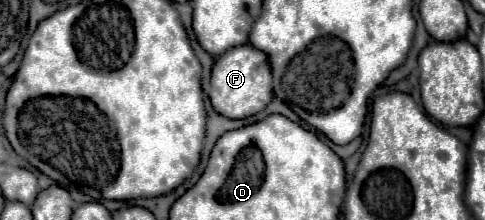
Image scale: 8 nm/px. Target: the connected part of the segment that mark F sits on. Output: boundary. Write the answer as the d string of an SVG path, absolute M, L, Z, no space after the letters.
M250 44L226 50L226 54L222 54L212 68L210 84L210 102L214 110L226 118L254 116L264 110L272 100L272 74L268 58L264 52L256 50Z

